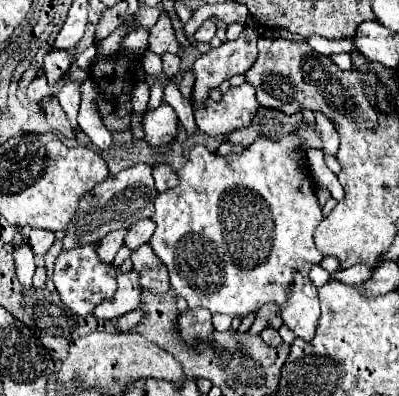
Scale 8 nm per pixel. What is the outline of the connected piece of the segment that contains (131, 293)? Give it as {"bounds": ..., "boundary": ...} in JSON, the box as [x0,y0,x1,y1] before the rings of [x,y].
{"bounds":[92,272,142,320],"boundary":[[[120,272],[120,276],[116,276],[116,284],[116,294],[92,310],[92,316],[96,320],[112,320],[140,306],[142,288],[136,280],[136,272]]]}

